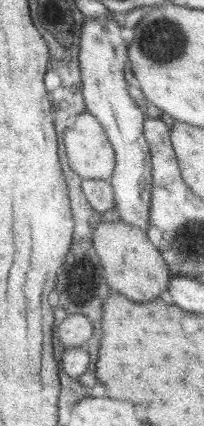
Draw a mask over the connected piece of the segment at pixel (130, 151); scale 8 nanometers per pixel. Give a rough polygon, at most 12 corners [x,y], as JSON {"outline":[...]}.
{"outline":[[89,18],[88,111],[116,151],[116,219],[150,229],[147,115],[127,88],[121,20]]}

